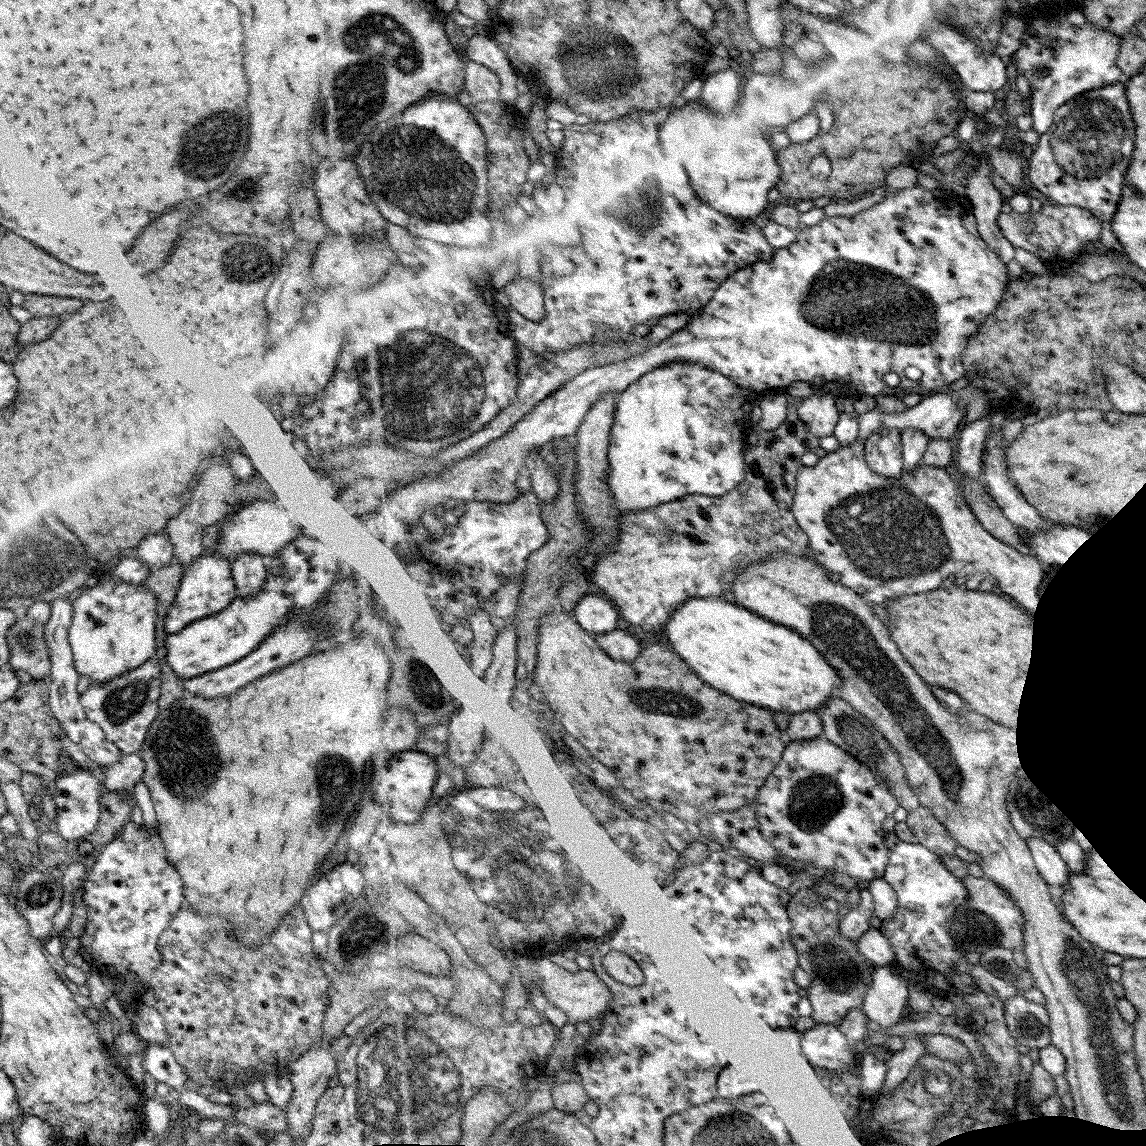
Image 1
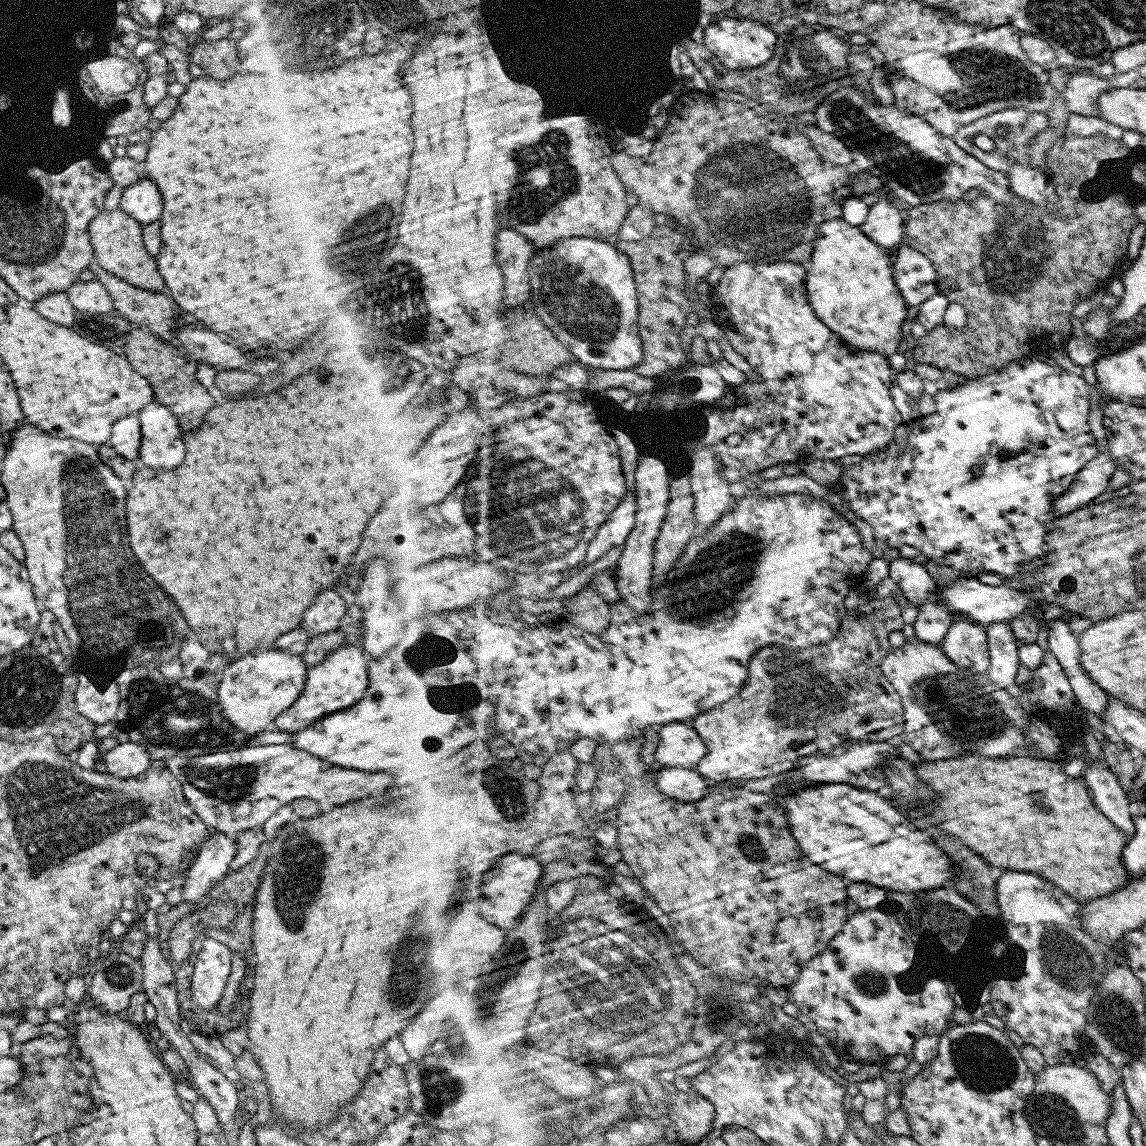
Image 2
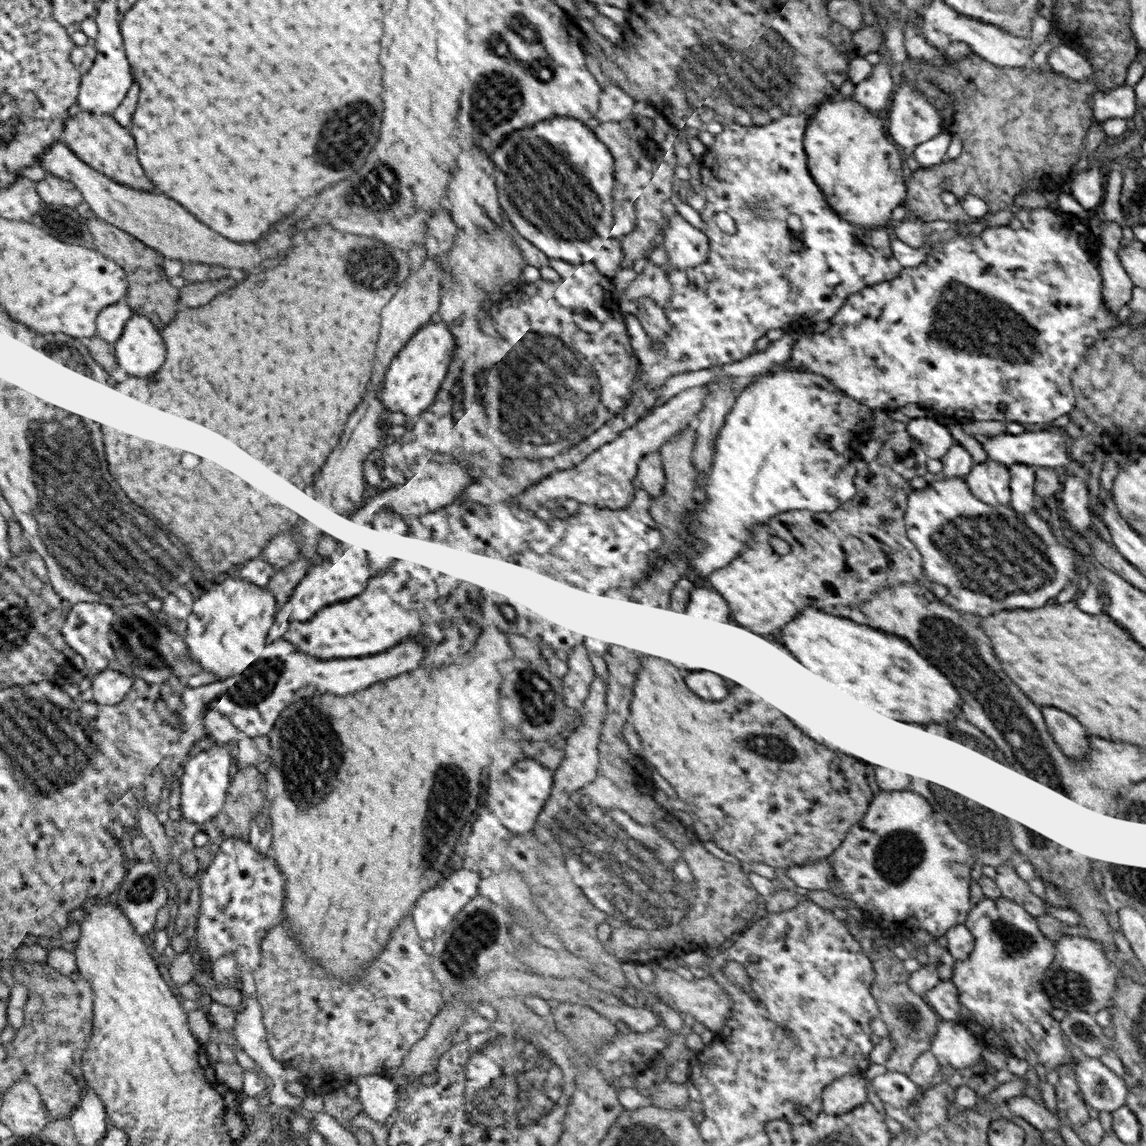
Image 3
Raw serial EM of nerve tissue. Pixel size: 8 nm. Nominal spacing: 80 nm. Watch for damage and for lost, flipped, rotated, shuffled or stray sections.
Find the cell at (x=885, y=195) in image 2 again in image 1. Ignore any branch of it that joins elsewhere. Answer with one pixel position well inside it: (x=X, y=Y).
(x=722, y=93)

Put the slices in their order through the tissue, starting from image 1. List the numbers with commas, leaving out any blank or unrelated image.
1, 3, 2

